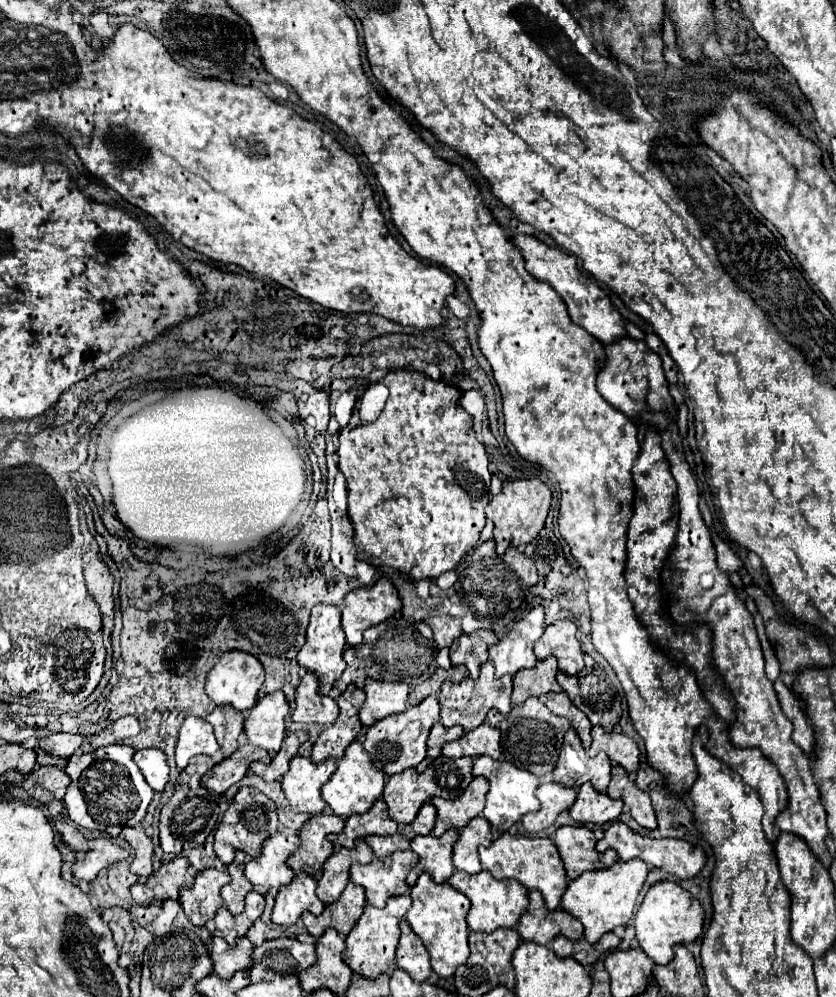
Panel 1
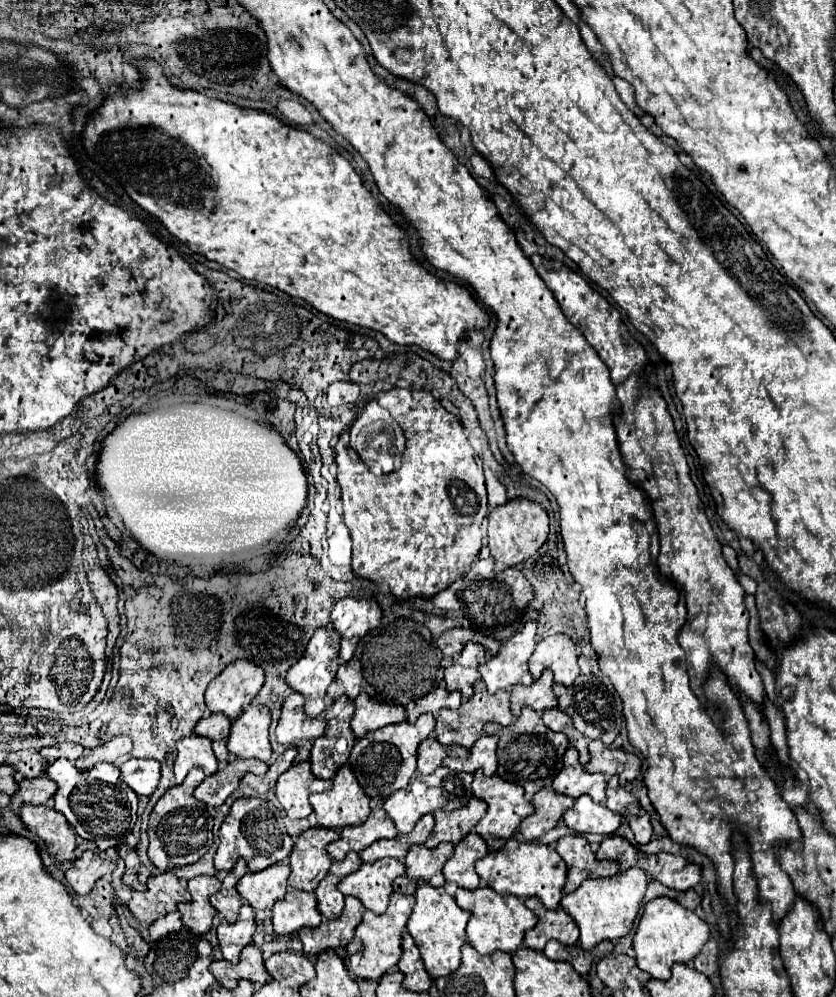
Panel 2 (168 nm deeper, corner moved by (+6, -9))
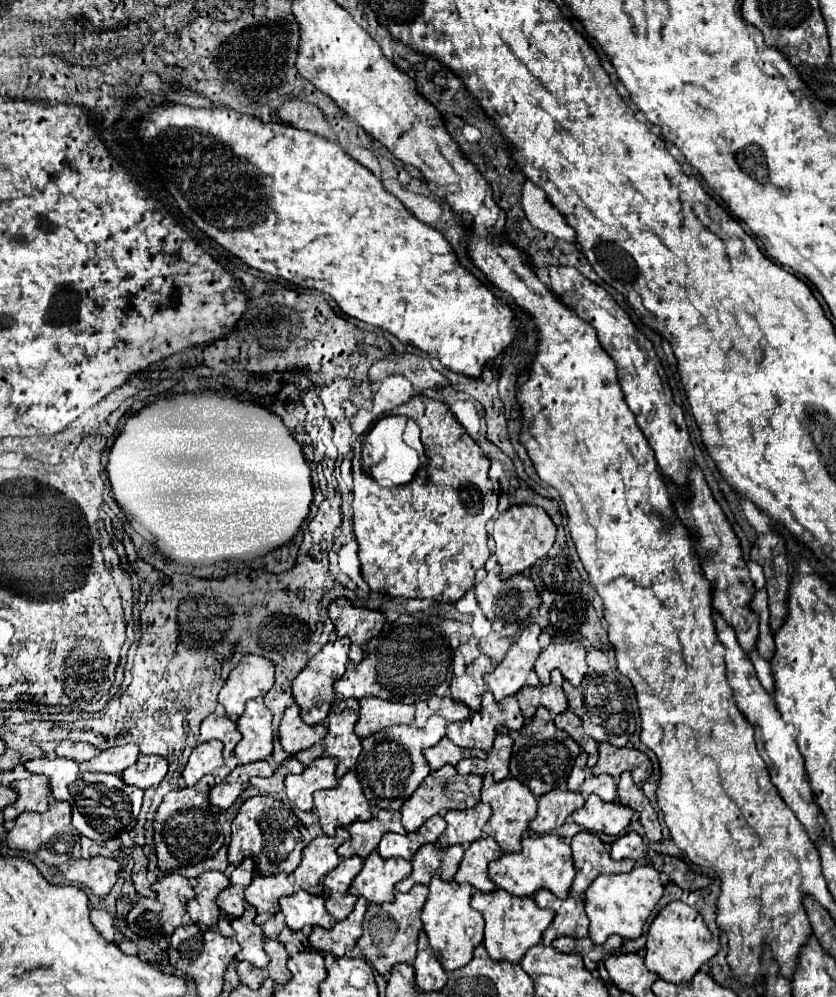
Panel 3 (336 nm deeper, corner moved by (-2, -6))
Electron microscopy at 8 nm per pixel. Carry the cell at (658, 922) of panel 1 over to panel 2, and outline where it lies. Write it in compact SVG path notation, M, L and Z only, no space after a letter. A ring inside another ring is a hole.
M658 897L650 903L646 903L640 925L634 935L634 951L638 967L642 967L646 973L650 973L652 979L668 979L670 969L674 963L688 963L692 961L704 943L710 937L708 925L694 915L692 911L684 909L680 903L668 897Z

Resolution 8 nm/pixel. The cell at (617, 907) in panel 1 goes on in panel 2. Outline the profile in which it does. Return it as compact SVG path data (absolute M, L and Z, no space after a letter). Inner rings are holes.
M626 869L616 873L616 877L586 879L576 891L564 895L560 905L562 909L566 909L566 913L570 913L570 917L576 921L580 929L580 947L588 951L604 939L616 941L628 935L634 927L634 919L638 917L640 903L646 893L646 885L648 885L648 877L646 873L642 873L642 869Z

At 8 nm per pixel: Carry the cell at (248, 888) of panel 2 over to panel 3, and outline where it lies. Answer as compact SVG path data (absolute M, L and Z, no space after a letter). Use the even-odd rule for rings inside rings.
M284 872L270 874L270 876L256 874L250 886L246 888L246 900L258 910L256 922L264 924L272 914L280 910L278 900L282 896L290 896L292 892L294 892L294 884L288 878L288 874Z

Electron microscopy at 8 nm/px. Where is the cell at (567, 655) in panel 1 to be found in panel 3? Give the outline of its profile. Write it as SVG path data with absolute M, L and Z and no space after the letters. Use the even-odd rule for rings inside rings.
M552 642L540 652L536 660L536 674L542 684L548 684L550 672L558 668L570 684L578 686L578 682L582 682L588 672L584 656L586 648L582 642Z

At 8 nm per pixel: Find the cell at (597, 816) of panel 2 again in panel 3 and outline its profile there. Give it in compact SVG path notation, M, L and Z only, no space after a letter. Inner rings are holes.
M590 794L582 808L572 814L572 820L594 834L620 836L630 824L634 810L618 802L604 802L598 796Z

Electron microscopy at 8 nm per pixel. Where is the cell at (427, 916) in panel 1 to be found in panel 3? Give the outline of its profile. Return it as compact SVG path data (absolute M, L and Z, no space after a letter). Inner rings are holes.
M440 878L430 880L430 894L422 908L422 924L424 932L428 934L430 948L444 970L458 970L466 966L472 958L472 950L482 942L482 926L484 918L478 910L470 906L472 886L470 884L456 884L444 882Z

